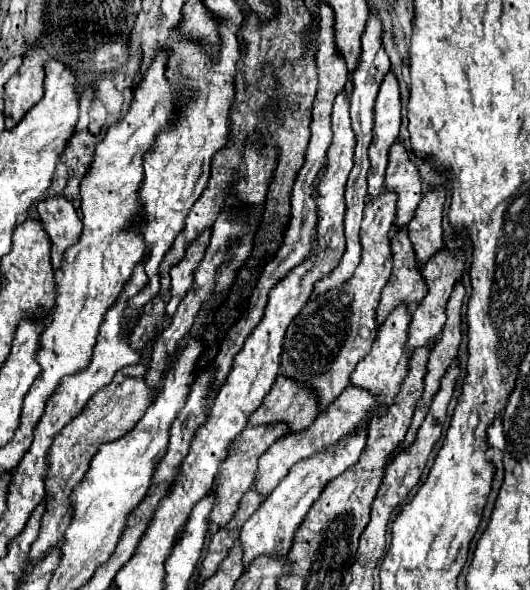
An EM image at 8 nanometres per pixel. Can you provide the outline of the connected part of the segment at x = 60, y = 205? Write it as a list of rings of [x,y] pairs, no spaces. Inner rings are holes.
[[[46,196],[36,204],[38,220],[52,242],[52,266],[60,268],[64,248],[74,244],[82,232],[82,222],[74,206],[64,196]]]

